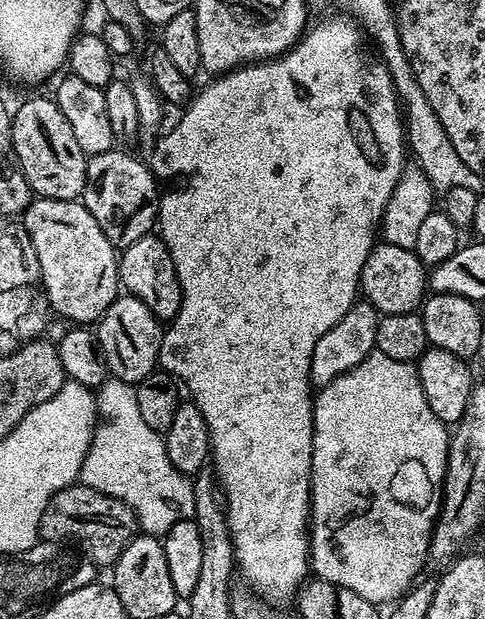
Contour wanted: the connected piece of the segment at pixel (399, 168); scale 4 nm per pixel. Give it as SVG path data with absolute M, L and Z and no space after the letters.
M352 16L345 17L325 17L322 21L317 21L308 26L305 32L301 34L300 41L293 48L281 54L280 57L274 57L268 61L258 61L242 65L233 70L232 73L222 73L210 83L206 89L198 88L192 101L189 102L185 113L177 121L177 126L170 131L166 137L158 136L156 138L157 146L153 149L153 161L151 168L158 182L165 183L169 181L169 190L162 192L159 197L159 236L162 243L167 247L171 259L177 268L177 278L181 284L181 309L176 317L168 322L167 328L161 335L161 356L159 365L164 372L172 375L182 386L189 388L192 404L199 407L203 419L209 428L209 444L211 446L211 465L215 470L217 479L221 483L221 488L225 494L225 513L229 517L229 533L233 536L233 555L236 568L239 573L246 577L248 584L262 598L268 599L273 603L285 601L288 597L296 598L299 590L306 584L307 578L311 573L311 562L309 559L309 492L311 491L311 459L313 458L313 403L315 400L314 390L311 388L309 372L311 371L311 355L315 351L315 343L347 315L347 311L353 306L354 301L359 297L359 286L361 284L361 272L363 263L367 263L367 255L373 249L375 244L375 234L378 232L381 224L381 217L384 209L387 207L388 200L391 199L392 192L395 191L397 181L407 166L405 153L407 157L407 130L403 124L403 109L399 104L397 89L393 85L393 77L389 73L385 62L378 59L372 52L361 46L363 42L363 30Z

